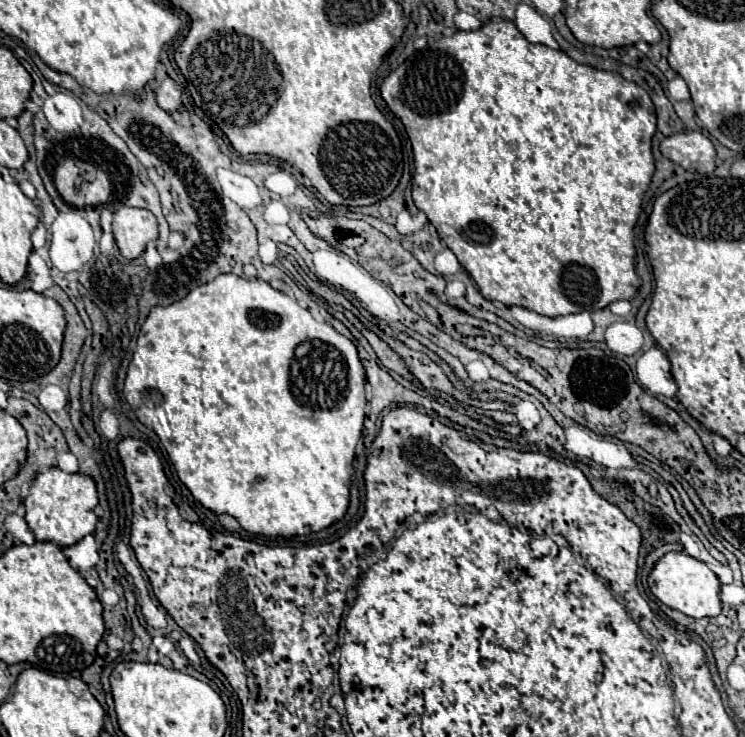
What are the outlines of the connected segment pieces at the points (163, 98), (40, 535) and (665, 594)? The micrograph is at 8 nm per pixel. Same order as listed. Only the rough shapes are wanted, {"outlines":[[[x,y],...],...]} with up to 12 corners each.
{"outlines":[[[166,78],[156,90],[158,106],[166,112],[180,108],[180,86]],[[44,468],[24,498],[38,542],[94,534],[96,482]],[[684,552],[664,554],[652,594],[692,618],[722,612],[720,580]]]}

